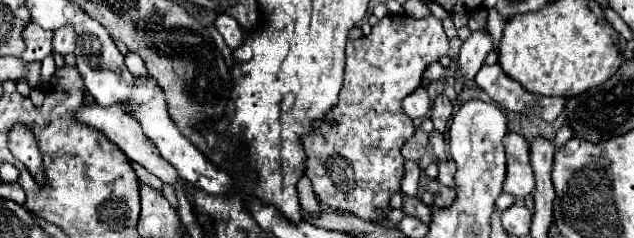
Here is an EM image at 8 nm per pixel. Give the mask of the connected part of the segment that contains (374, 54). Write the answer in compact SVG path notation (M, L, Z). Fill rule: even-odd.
M385 16L381 18L369 36L347 42L347 66L345 66L345 84L339 94L339 104L329 110L325 122L317 124L313 136L305 136L305 174L311 178L313 190L321 202L339 212L349 212L367 222L379 222L377 208L383 208L387 216L391 210L389 198L399 190L405 176L405 158L401 156L401 146L413 136L415 128L409 116L405 116L401 102L405 96L421 86L425 68L431 62L437 62L449 50L449 38L441 26L441 20L435 16L429 18L411 18L411 16Z

